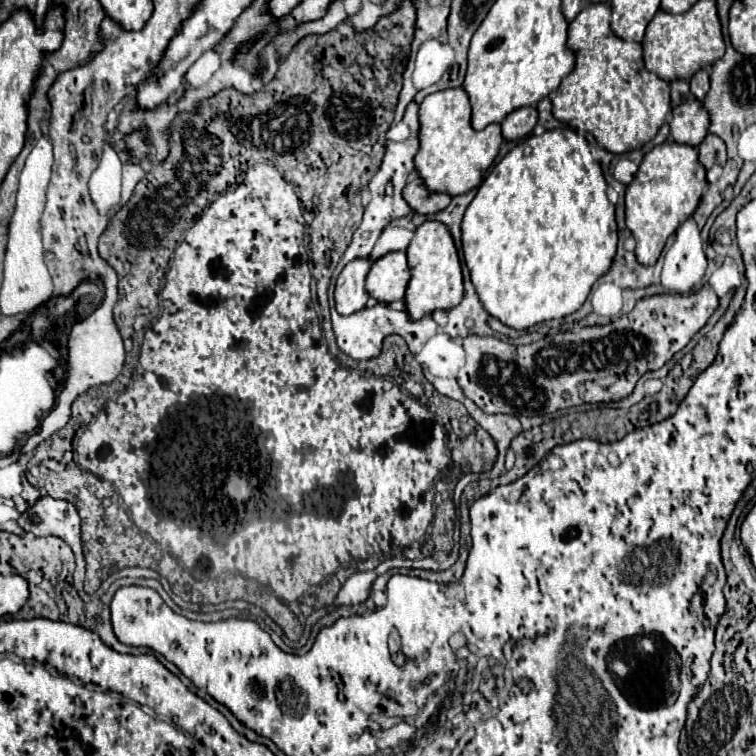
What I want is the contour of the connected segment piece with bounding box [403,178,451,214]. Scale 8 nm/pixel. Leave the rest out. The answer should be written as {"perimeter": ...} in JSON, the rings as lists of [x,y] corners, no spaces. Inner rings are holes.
{"perimeter":[[[415,178],[411,184],[405,186],[405,202],[409,204],[409,208],[417,214],[435,214],[435,212],[441,212],[449,206],[451,202],[451,196],[447,194],[431,194],[421,178]]]}

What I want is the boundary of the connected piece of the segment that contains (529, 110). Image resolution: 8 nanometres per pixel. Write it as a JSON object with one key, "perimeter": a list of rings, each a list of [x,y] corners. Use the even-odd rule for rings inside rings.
{"perimeter":[[[527,106],[507,116],[501,122],[501,132],[505,140],[521,140],[531,134],[535,124],[537,124],[537,110],[533,106]]]}

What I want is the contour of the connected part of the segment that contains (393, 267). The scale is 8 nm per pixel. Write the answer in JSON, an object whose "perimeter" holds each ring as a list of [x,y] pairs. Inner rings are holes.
{"perimeter":[[[389,252],[373,262],[367,274],[365,290],[377,302],[389,304],[403,298],[407,284],[409,284],[409,266],[405,252]]]}

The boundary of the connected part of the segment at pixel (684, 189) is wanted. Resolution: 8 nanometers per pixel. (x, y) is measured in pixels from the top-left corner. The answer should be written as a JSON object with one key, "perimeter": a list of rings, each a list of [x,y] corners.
{"perimeter":[[[667,140],[643,156],[637,176],[625,192],[625,224],[637,240],[639,264],[653,266],[657,262],[667,238],[695,212],[705,188],[705,168],[697,160],[697,148]]]}

